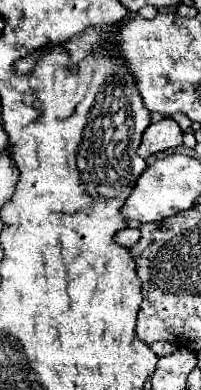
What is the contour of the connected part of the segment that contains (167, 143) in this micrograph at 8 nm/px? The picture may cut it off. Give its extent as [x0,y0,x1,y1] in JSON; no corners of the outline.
[140,117,182,159]

